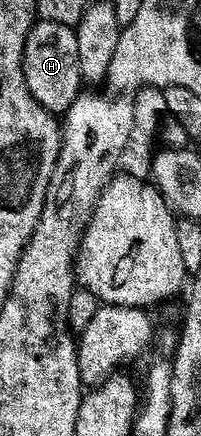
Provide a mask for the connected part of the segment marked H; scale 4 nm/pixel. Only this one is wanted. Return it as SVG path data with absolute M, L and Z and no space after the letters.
M35 21L24 44L22 67L28 92L32 92L32 96L36 96L36 100L56 116L65 114L72 100L76 100L76 96L83 89L84 79L78 63L76 36L74 30L64 24Z

